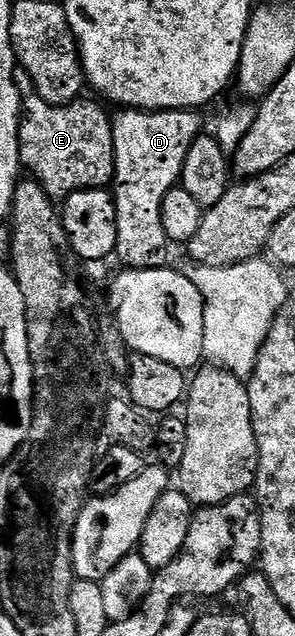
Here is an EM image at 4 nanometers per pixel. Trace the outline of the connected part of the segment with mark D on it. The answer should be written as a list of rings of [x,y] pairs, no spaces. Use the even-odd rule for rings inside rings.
[[[122,109],[118,111],[118,115],[115,114],[112,119],[113,123],[113,136],[114,136],[114,152],[115,152],[115,177],[113,181],[113,193],[114,200],[116,202],[116,220],[117,220],[117,236],[116,236],[116,257],[124,263],[124,267],[135,269],[155,269],[163,268],[168,265],[167,260],[167,246],[169,247],[169,239],[166,232],[163,230],[162,224],[162,208],[161,204],[163,198],[166,197],[169,190],[176,187],[182,179],[185,160],[187,160],[187,154],[195,139],[204,131],[203,120],[200,117],[201,114],[198,111],[190,109],[177,109],[175,111],[163,111],[163,112],[149,112],[145,109]]]

